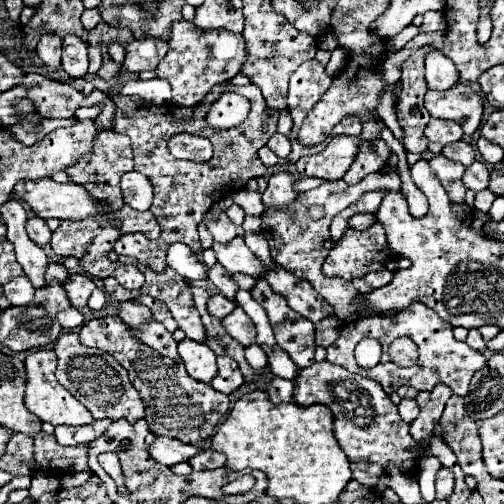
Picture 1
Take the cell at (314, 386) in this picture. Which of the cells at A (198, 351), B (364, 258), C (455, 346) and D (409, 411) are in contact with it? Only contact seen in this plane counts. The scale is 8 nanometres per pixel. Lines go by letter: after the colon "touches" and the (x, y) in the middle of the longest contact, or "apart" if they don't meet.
A: apart
B: apart
C: touches (358, 374)
D: touches (400, 415)

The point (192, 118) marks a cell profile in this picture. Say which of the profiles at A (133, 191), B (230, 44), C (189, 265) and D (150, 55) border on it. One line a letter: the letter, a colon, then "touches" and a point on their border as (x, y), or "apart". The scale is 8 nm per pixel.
A: touches (151, 185)
B: touches (182, 105)
C: touches (174, 243)
D: apart

